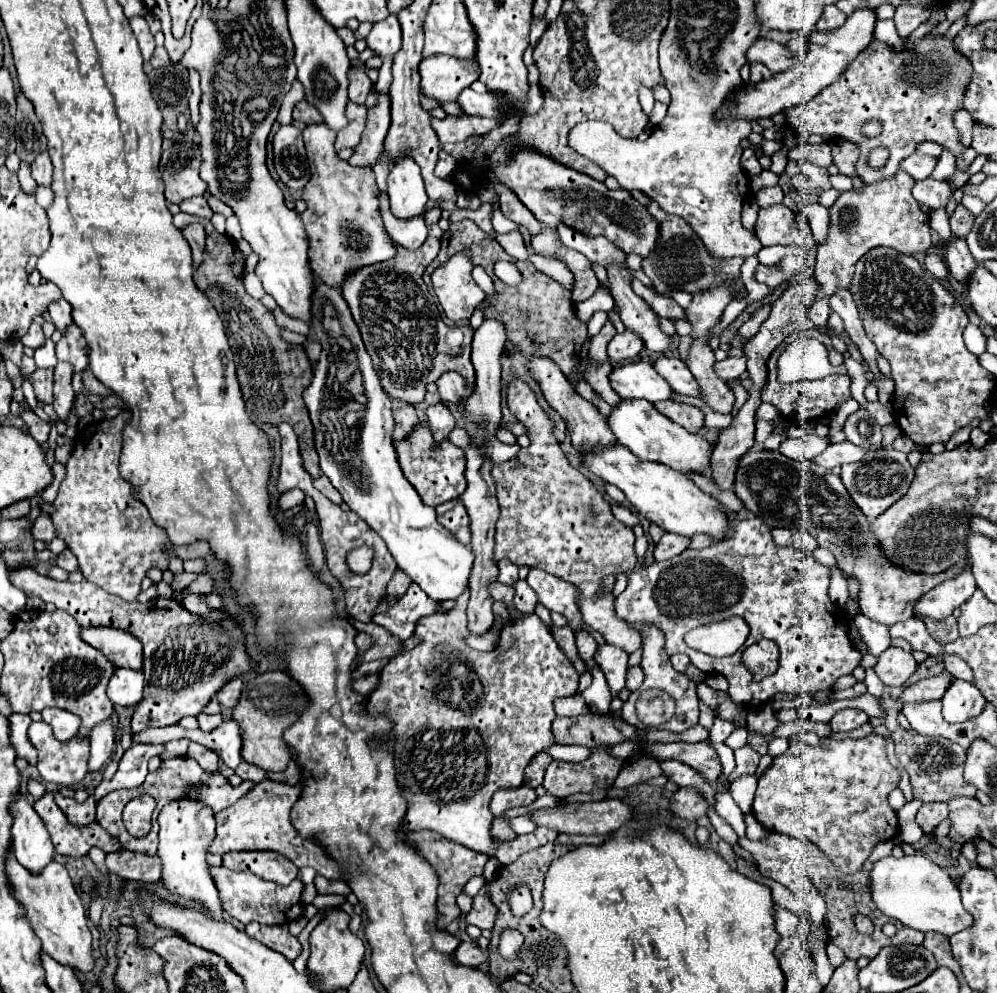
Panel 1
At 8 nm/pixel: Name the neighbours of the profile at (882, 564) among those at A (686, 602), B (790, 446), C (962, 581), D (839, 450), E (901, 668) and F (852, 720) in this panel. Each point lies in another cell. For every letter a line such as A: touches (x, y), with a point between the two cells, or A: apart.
A: touches (760, 520)
B: touches (793, 458)
C: touches (935, 586)
D: touches (820, 465)
E: apart
F: apart

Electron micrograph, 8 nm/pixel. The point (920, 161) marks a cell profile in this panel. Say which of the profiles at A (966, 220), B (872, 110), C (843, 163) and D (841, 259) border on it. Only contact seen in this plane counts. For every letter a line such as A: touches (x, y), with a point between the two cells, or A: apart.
A: apart
B: touches (904, 158)
C: apart
D: touches (907, 172)

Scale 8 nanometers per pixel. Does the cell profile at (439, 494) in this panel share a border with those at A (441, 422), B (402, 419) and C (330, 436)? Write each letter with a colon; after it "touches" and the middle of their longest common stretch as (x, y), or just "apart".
A: touches (431, 432)
B: touches (411, 432)
C: touches (408, 479)

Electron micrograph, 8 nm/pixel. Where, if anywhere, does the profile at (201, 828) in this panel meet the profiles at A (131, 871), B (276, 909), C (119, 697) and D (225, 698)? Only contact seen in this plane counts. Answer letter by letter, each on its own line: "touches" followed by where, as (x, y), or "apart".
A: touches (159, 865)
B: touches (217, 889)
C: apart
D: apart

